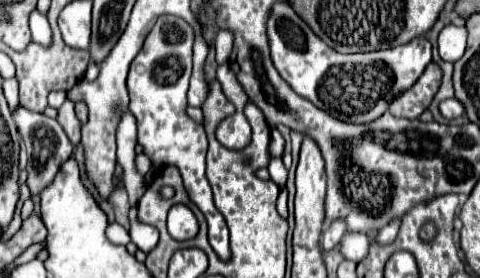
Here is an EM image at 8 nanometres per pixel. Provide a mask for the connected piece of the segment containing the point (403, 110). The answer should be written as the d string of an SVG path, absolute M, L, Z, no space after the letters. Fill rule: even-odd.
M431 62L425 68L425 72L419 76L419 80L389 104L389 112L397 118L407 118L407 120L419 118L433 102L441 86L441 78L443 78L443 72L439 64Z

